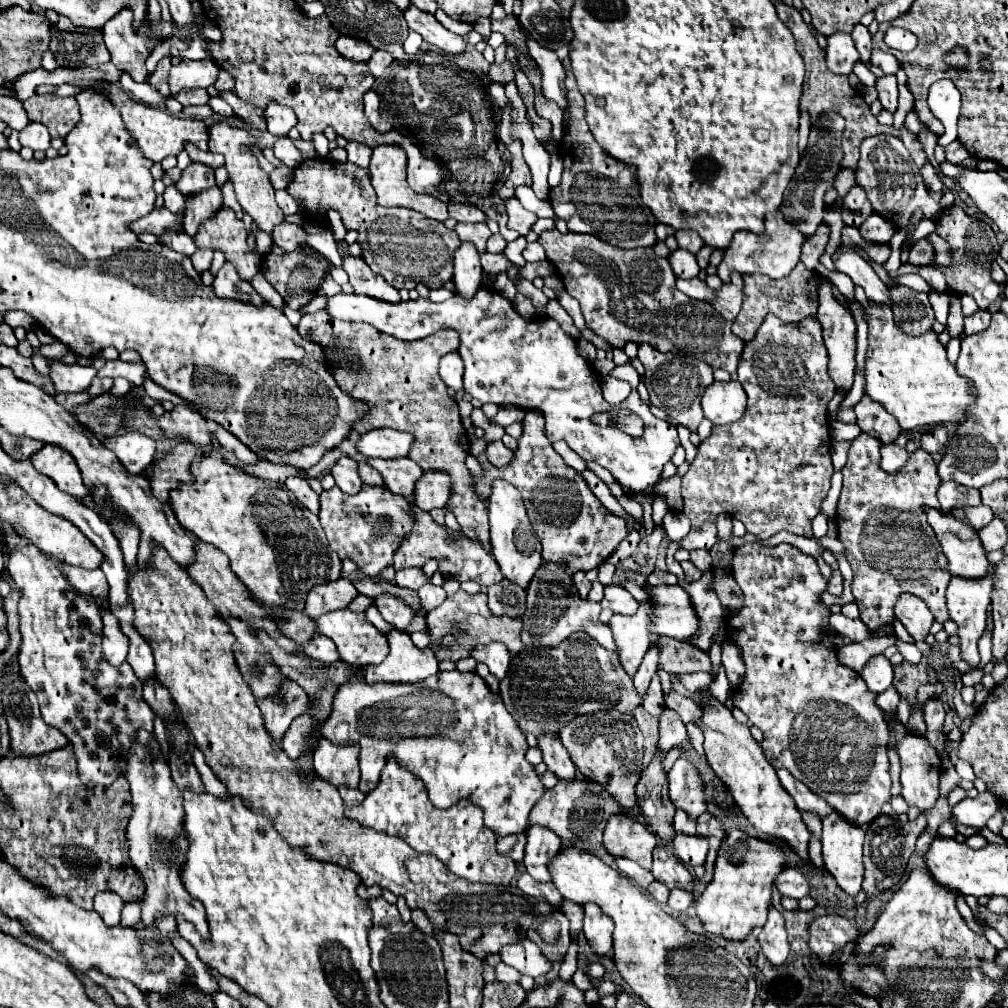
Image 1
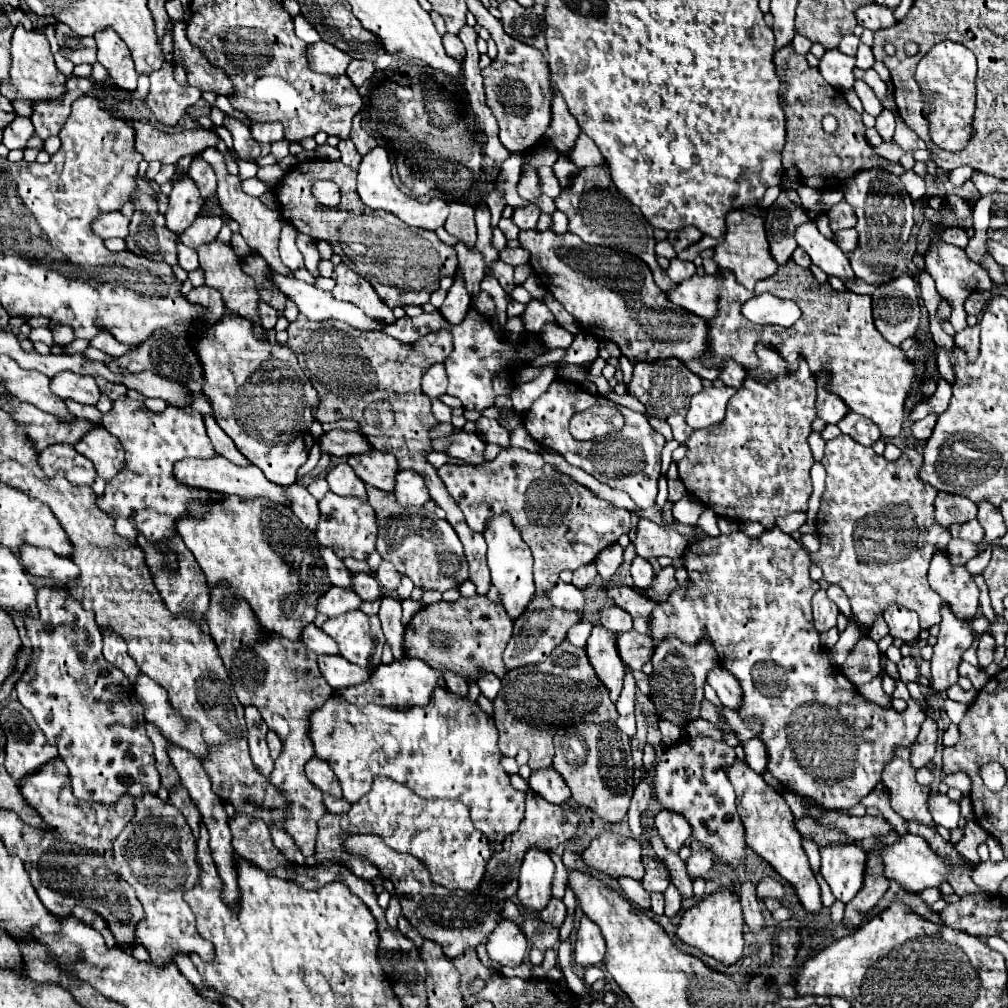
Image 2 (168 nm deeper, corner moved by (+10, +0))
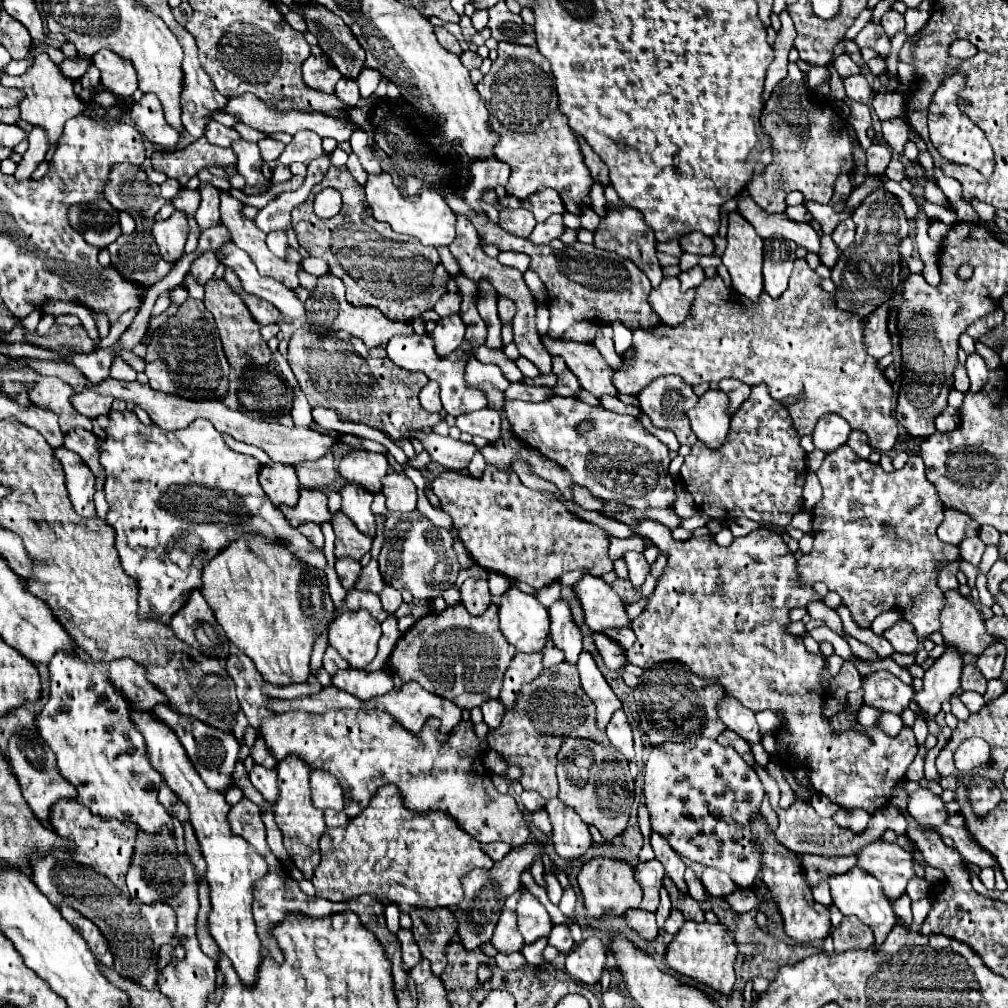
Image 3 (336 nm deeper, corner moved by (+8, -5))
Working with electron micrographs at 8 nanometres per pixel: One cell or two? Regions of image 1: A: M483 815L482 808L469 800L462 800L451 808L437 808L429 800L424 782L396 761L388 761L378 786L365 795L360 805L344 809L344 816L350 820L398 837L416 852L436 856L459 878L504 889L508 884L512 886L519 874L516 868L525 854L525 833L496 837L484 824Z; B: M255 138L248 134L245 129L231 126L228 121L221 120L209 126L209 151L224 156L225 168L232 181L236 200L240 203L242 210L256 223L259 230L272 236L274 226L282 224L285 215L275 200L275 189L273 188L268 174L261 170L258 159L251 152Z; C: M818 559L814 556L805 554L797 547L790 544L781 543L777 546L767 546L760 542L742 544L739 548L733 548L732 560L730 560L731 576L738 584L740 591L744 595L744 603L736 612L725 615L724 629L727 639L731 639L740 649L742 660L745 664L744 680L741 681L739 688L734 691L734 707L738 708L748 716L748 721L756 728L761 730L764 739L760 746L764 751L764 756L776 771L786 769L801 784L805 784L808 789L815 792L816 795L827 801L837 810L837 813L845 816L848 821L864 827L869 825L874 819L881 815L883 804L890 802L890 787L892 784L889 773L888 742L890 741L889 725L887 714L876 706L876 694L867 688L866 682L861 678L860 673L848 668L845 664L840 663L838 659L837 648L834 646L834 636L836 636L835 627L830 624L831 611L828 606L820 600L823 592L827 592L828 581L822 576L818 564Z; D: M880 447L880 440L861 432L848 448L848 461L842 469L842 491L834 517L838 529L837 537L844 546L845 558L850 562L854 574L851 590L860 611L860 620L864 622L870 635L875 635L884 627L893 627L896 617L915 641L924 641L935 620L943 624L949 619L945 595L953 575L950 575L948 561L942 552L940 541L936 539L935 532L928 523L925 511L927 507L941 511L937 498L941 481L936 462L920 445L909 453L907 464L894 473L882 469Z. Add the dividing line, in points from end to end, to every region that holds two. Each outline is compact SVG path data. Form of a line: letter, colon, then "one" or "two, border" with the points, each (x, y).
A: two, border (497, 837), (497, 851), (510, 857), (516, 863)
B: one
C: one
D: two, border (895, 616), (895, 602), (906, 592), (916, 595), (935, 619)

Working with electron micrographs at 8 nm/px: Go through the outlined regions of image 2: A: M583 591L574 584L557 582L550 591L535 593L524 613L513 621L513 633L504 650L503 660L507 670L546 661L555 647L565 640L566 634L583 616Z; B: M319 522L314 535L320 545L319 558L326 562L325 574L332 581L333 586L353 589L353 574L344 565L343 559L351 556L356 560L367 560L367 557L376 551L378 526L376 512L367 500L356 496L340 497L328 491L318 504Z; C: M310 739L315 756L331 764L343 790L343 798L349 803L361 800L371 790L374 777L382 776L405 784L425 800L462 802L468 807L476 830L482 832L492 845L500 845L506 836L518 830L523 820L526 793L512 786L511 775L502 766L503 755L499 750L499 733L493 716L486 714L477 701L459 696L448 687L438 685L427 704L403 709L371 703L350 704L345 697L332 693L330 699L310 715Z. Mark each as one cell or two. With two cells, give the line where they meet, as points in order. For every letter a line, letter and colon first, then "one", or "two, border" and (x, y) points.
A: two, border (547, 591), (546, 595), (556, 607), (579, 610), (582, 613)
B: two, border (320, 547), (329, 547), (342, 560)
C: one

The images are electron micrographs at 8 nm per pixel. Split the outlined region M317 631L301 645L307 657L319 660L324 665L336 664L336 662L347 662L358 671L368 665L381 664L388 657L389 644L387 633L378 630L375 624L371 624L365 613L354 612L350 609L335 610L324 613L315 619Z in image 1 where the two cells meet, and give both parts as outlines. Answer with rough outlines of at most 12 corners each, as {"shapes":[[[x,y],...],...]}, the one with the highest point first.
{"shapes":[[[350,609],[315,619],[358,671],[388,657],[387,633]],[[313,633],[301,645],[307,657],[324,665],[341,662],[336,644]]]}

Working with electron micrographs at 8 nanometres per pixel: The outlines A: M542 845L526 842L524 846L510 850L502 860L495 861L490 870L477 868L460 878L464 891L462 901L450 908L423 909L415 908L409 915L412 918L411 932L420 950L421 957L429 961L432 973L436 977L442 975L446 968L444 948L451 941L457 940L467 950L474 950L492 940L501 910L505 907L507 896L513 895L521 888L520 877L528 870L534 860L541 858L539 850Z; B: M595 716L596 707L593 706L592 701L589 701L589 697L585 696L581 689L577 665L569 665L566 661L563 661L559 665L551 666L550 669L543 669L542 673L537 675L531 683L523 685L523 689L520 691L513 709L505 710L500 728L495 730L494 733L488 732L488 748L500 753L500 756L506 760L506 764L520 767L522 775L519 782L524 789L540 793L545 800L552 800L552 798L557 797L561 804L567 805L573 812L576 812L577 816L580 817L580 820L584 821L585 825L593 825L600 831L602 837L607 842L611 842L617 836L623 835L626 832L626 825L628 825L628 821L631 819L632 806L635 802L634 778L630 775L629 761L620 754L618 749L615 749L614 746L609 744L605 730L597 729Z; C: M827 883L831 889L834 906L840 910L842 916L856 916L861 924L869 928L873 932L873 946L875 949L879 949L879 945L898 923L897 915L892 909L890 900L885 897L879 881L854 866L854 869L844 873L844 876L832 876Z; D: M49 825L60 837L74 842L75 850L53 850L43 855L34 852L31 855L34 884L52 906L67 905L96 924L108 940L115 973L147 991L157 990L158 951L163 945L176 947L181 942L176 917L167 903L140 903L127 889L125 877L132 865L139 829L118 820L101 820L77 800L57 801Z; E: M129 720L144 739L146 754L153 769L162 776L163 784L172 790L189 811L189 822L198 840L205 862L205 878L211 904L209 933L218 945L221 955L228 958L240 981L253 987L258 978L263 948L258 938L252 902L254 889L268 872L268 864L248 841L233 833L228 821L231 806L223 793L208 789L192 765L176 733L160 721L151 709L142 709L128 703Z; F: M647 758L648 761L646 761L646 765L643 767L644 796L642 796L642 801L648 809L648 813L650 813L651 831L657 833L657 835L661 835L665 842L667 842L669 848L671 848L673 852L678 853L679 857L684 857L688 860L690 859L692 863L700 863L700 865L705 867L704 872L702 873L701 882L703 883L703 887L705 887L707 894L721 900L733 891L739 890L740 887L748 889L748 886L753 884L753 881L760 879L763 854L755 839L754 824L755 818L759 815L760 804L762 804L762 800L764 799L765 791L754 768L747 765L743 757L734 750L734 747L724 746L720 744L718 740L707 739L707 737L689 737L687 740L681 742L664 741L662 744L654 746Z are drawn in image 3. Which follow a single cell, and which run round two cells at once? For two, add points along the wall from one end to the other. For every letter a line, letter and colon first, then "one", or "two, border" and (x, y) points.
A: two, border (449, 909), (453, 912), (455, 919), (457, 939)
B: two, border (609, 745), (604, 746), (587, 738), (569, 737), (561, 745), (556, 755), (557, 796)
C: one
D: one
E: one
F: two, border (705, 868), (712, 867), (724, 871), (740, 886)

